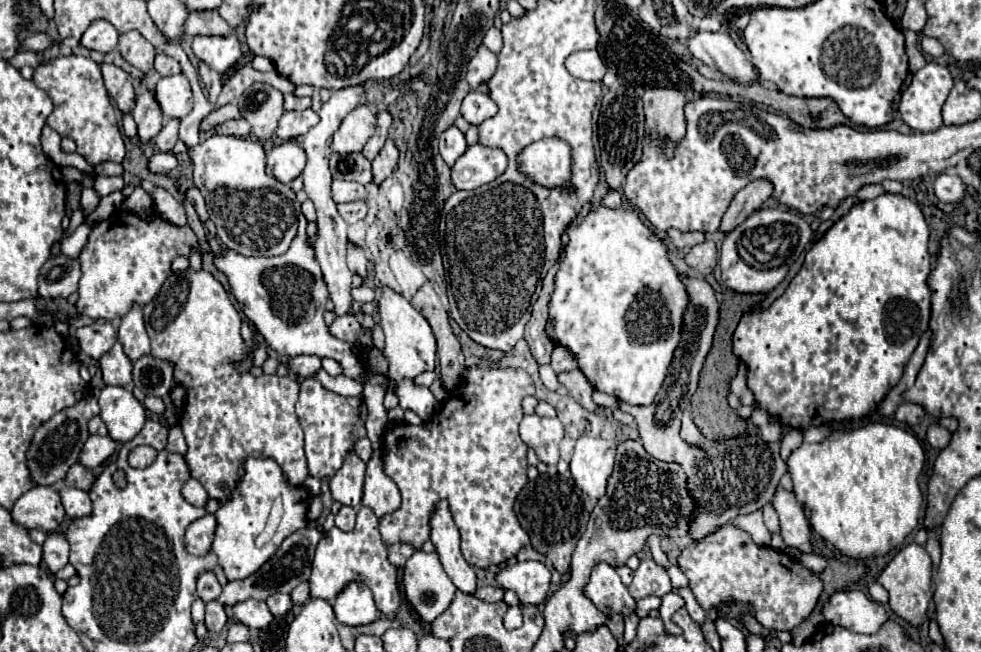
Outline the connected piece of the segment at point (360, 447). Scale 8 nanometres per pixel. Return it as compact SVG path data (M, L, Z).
M360 438L360 440L356 442L354 450L356 450L356 454L366 462L366 460L370 458L370 454L372 454L372 442L370 442L368 438Z

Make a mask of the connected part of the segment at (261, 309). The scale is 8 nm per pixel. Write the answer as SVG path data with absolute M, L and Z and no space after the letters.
M300 216L298 234L286 254L272 258L246 258L232 250L222 250L222 256L214 256L214 264L220 272L226 274L232 294L242 306L242 312L258 328L258 332L274 352L278 352L280 356L314 354L320 358L334 358L340 364L344 376L360 384L366 384L370 380L372 368L366 364L366 360L358 356L352 344L330 336L328 326L322 320L328 290L314 256L314 248L306 242L304 216Z

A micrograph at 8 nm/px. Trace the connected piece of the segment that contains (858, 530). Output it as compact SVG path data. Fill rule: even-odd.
M870 422L854 430L812 426L802 430L802 444L788 456L796 498L806 506L812 528L850 558L882 556L900 546L918 526L922 492L918 476L924 452L906 430Z

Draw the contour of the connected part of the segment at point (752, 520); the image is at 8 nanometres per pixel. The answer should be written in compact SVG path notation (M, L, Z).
M762 510L752 512L752 514L746 514L746 516L740 516L738 520L740 520L740 528L744 532L748 532L756 540L758 546L770 546L770 532L764 526Z

